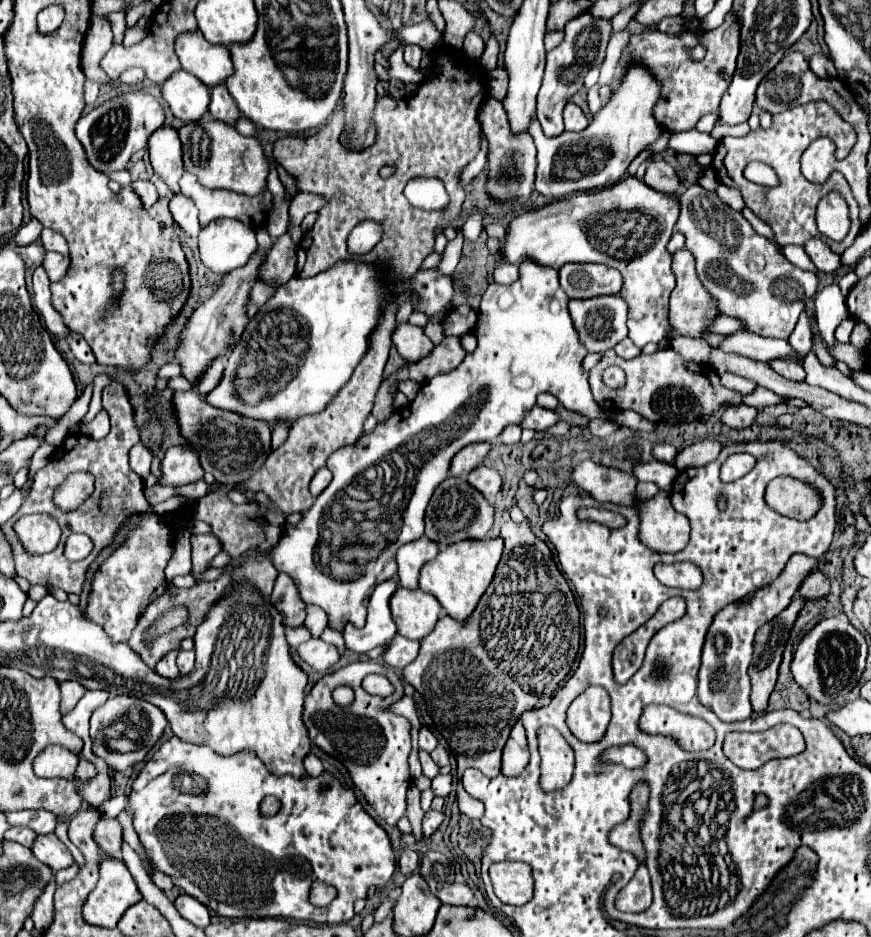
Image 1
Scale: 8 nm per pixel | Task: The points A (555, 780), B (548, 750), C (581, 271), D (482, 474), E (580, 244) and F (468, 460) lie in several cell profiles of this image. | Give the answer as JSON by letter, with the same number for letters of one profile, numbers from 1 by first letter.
{"A":1,"B":1,"C":2,"D":3,"E":4,"F":5}

